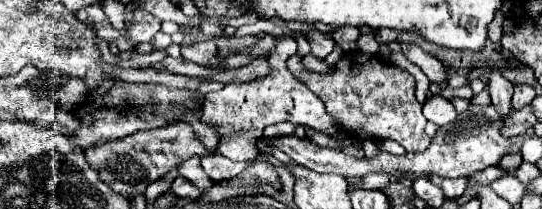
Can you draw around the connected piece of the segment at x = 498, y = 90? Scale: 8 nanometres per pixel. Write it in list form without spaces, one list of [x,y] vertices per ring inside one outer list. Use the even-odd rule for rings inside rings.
[[[491,71],[489,89],[491,89],[491,101],[493,101],[493,107],[497,107],[497,113],[499,113],[501,117],[509,117],[509,115],[513,113],[513,107],[511,107],[513,83],[507,81],[505,77],[501,77],[497,71]]]

